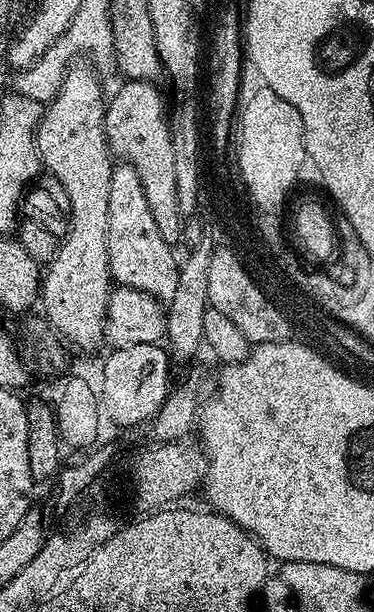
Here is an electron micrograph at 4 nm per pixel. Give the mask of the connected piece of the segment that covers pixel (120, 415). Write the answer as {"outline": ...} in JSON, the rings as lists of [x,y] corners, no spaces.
{"outline":[[[134,343],[134,347],[112,349],[109,354],[104,361],[104,370],[100,373],[100,385],[98,381],[103,416],[114,423],[151,421],[170,392],[169,350],[160,343]]]}

